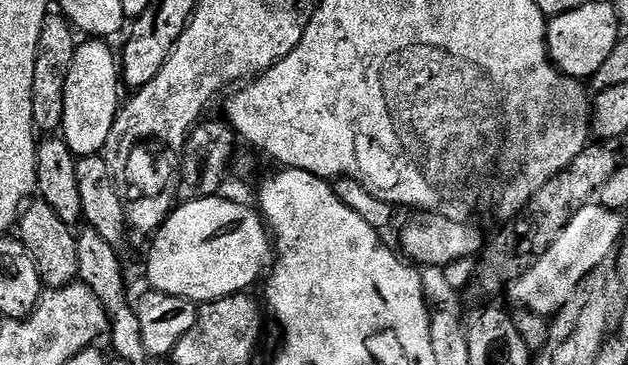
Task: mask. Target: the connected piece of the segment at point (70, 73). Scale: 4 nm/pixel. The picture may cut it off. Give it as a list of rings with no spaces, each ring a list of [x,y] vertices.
[[[86,40],[70,55],[62,84],[61,137],[75,155],[95,153],[103,145],[103,135],[109,131],[120,107],[120,66],[116,54],[102,40]]]

